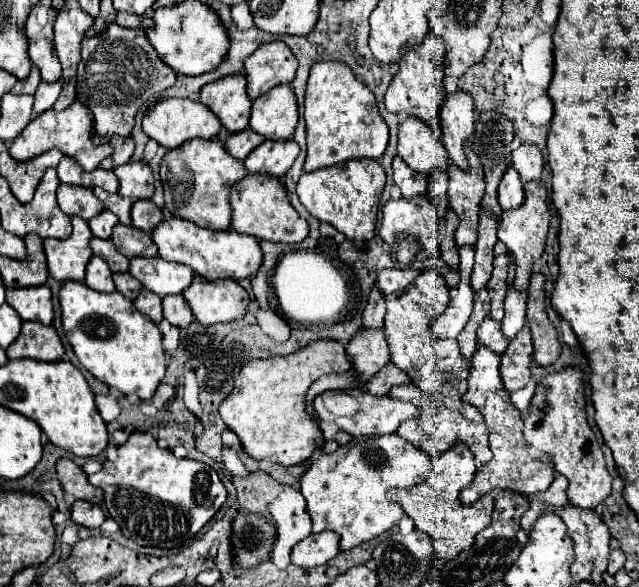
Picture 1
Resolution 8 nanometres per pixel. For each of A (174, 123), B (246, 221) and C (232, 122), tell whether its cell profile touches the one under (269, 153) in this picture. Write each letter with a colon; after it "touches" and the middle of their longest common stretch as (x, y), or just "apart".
A: apart
B: touches (265, 174)
C: apart

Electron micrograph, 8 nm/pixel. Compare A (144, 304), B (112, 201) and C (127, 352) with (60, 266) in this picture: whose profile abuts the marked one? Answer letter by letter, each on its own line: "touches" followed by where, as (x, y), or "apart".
A: apart
B: apart
C: touches (72, 280)

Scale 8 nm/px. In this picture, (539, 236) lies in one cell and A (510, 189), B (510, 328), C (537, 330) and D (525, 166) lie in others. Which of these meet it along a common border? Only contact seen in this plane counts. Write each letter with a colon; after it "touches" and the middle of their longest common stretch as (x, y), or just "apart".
A: touches (521, 205)
B: touches (520, 290)
C: touches (529, 281)
D: touches (532, 183)

